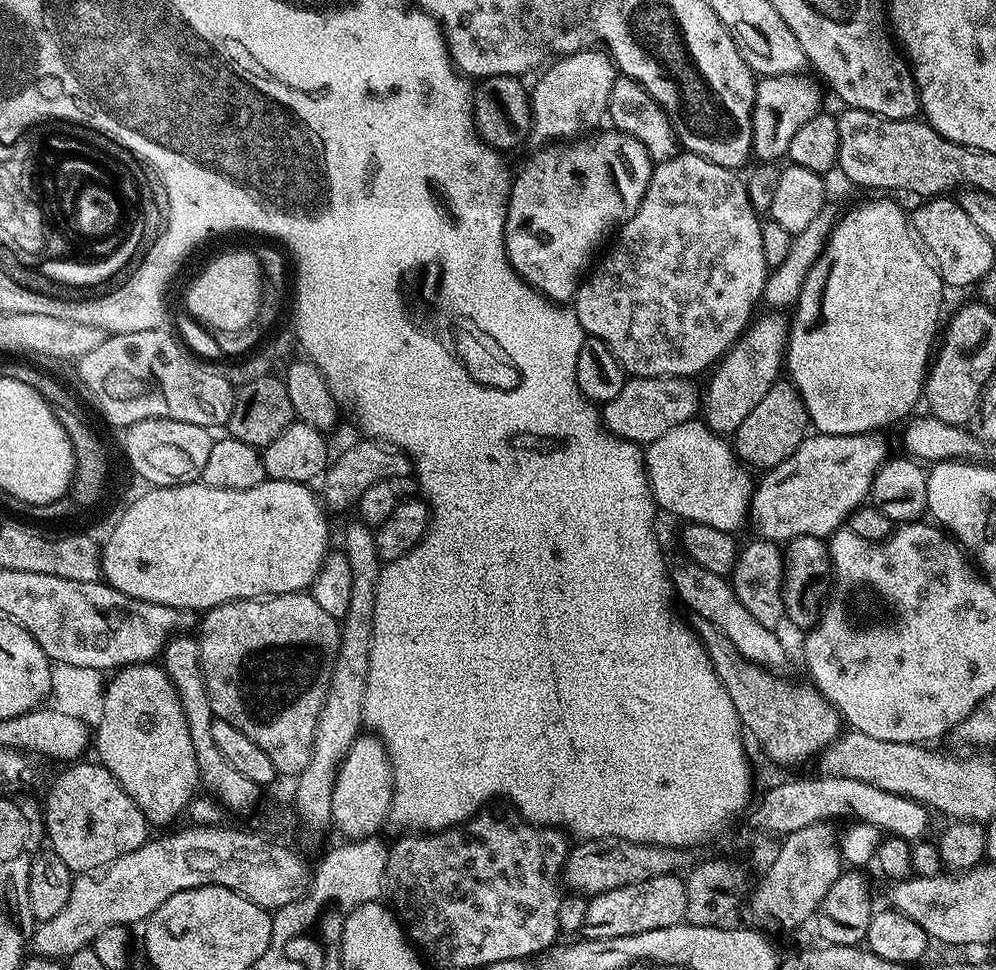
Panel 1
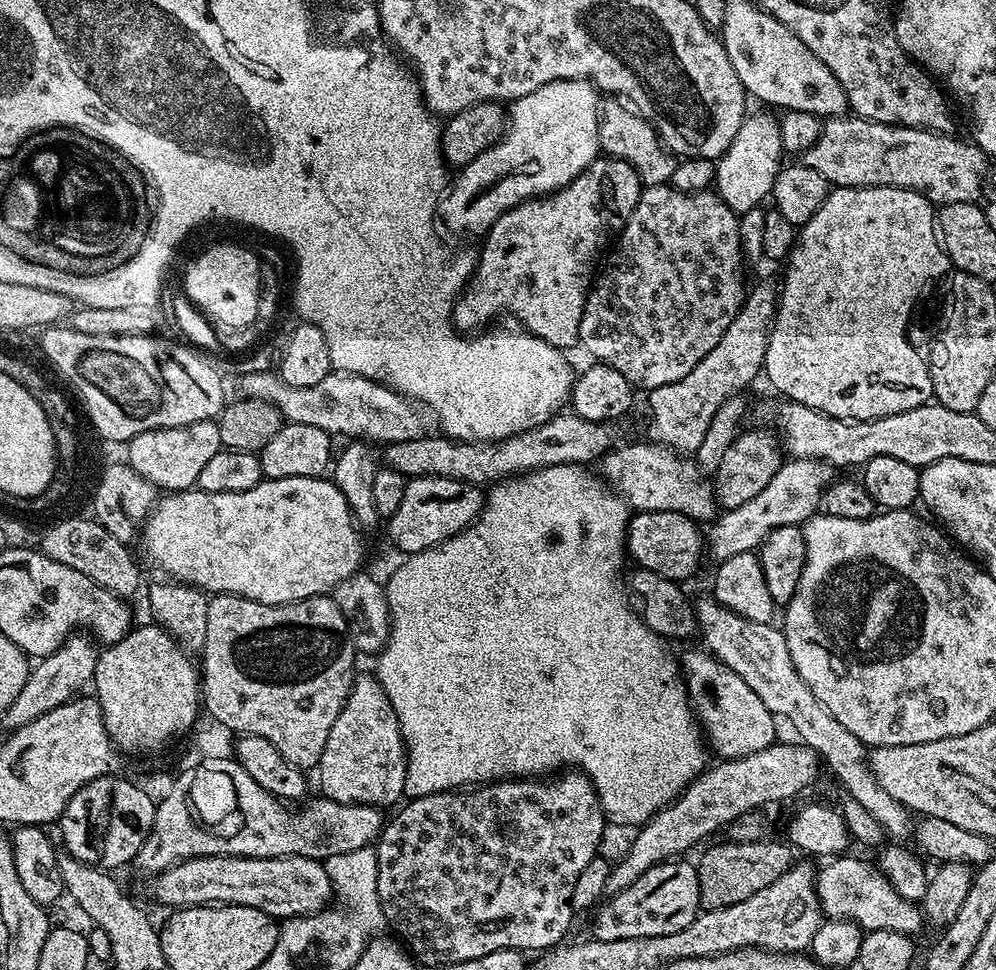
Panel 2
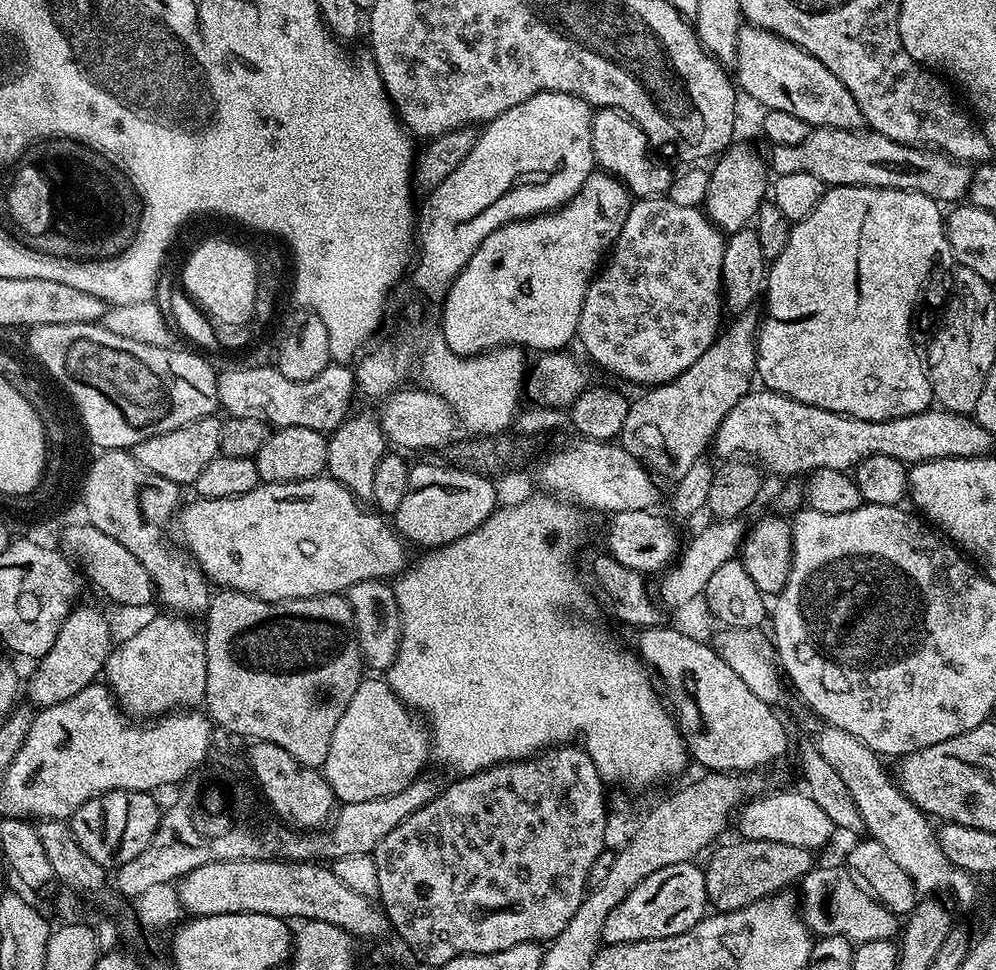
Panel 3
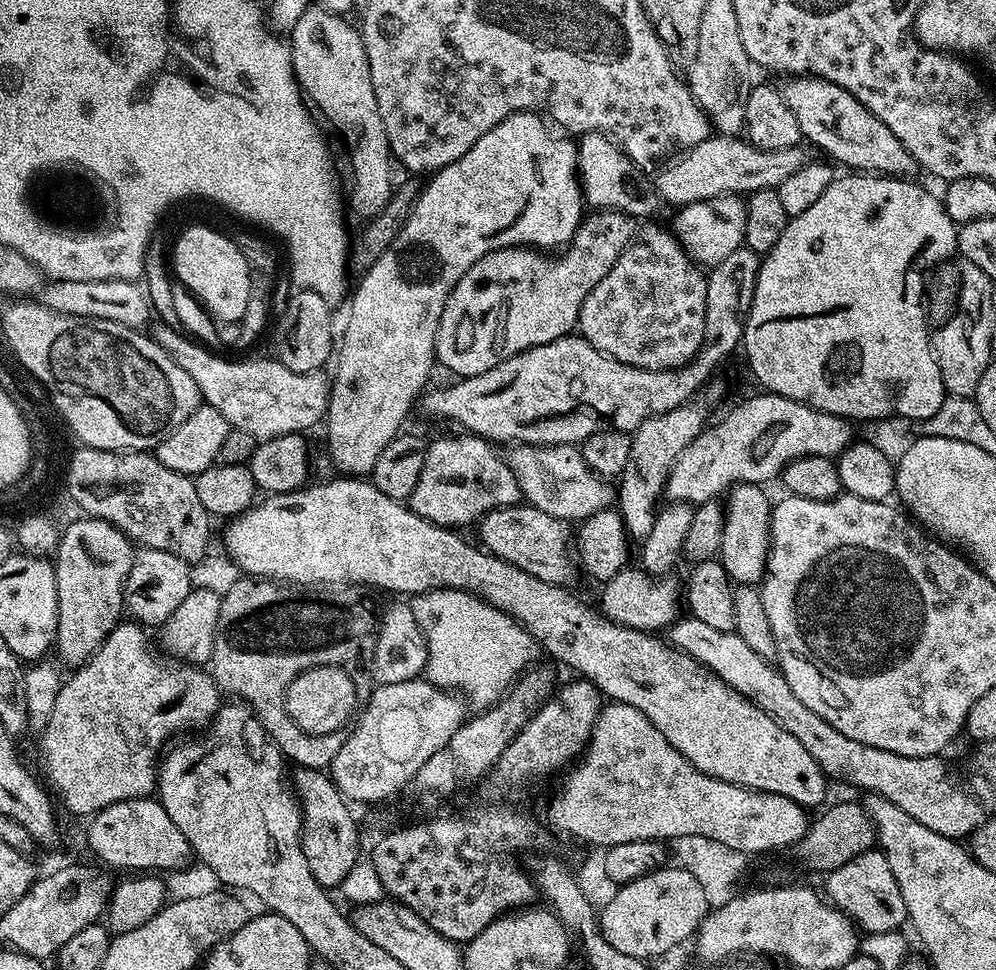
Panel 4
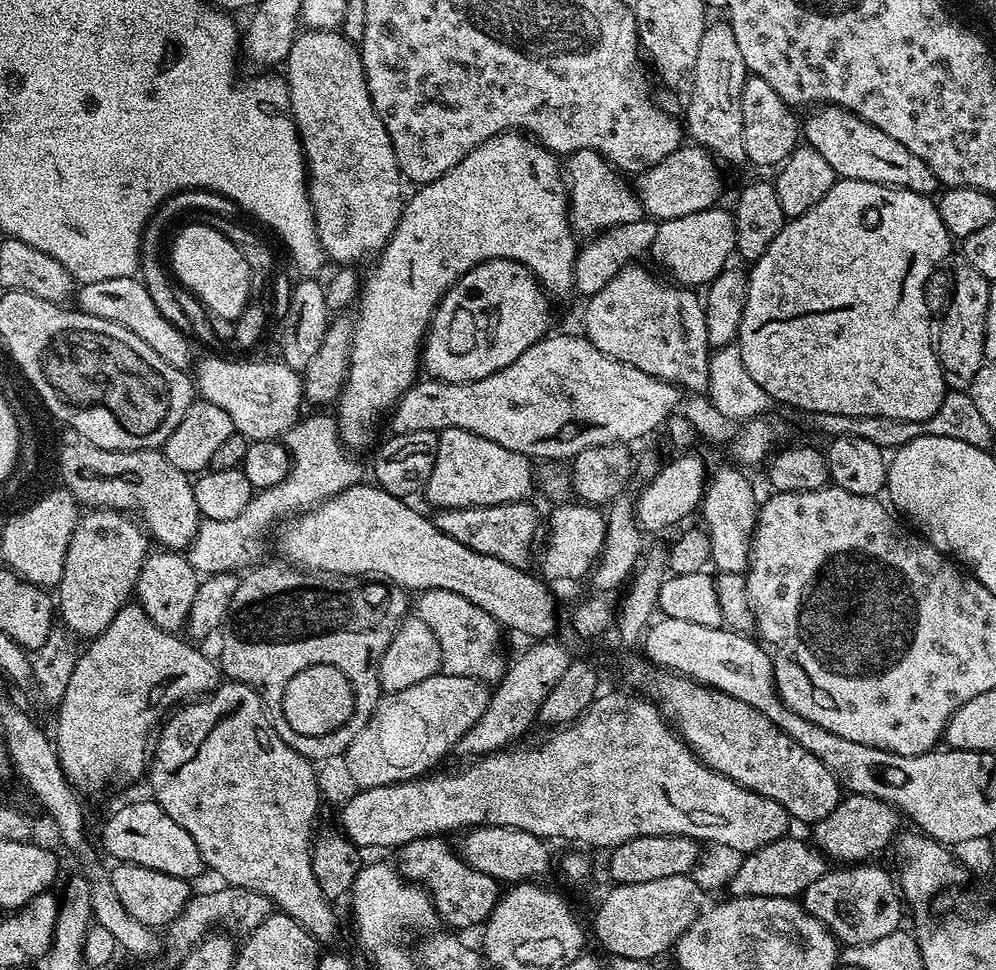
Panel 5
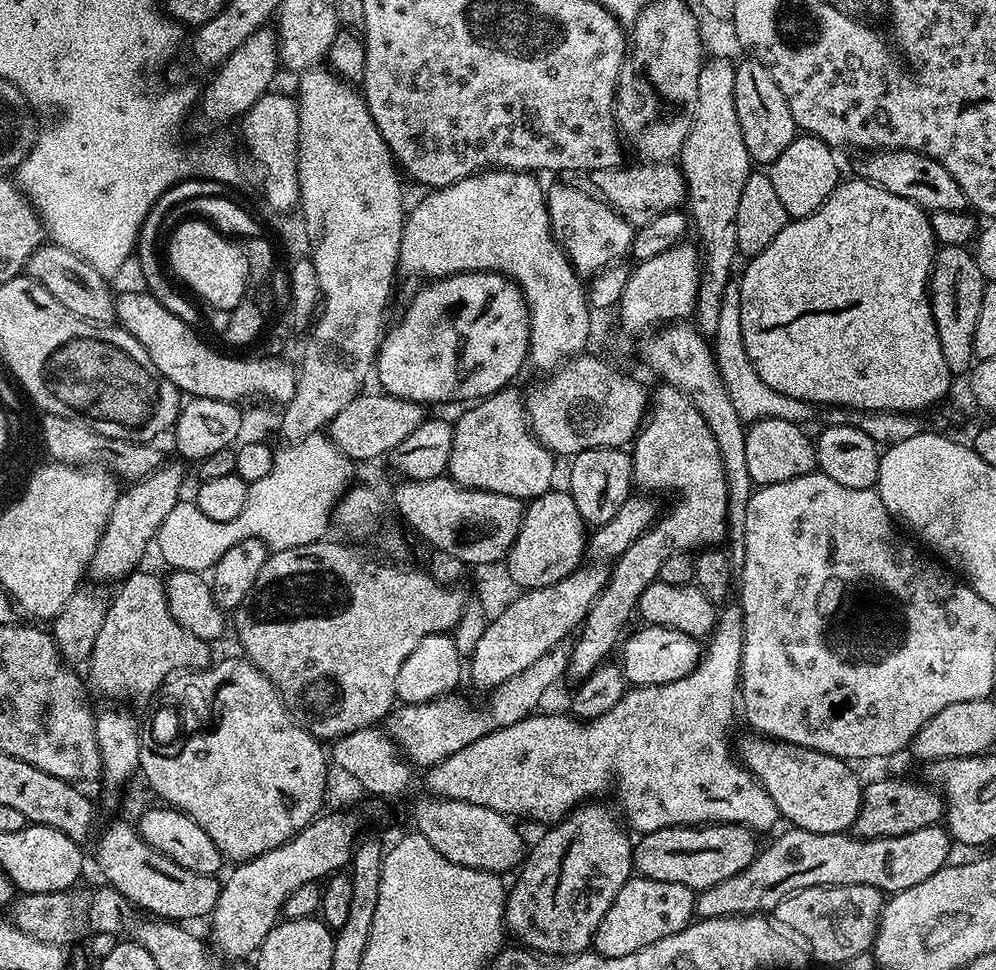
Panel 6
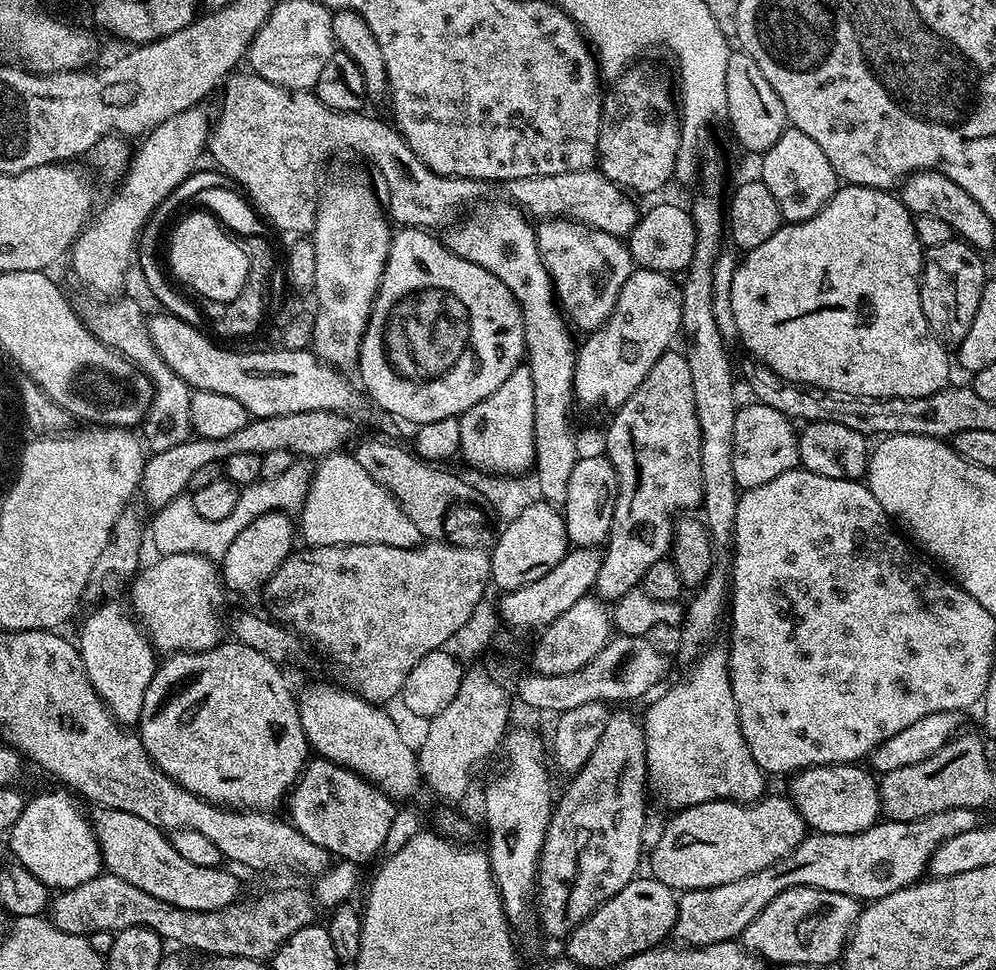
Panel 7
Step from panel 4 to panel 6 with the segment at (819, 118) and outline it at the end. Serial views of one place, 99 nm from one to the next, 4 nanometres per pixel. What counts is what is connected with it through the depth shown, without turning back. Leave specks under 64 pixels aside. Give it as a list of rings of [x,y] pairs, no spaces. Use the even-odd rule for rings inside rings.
[[[893,148],[876,150],[865,156],[868,157],[861,162],[859,172],[863,179],[872,181],[882,190],[890,190],[890,194],[898,194],[898,198],[906,198],[906,202],[914,202],[929,214],[938,210],[963,212],[969,207],[962,186],[954,182],[954,174],[950,174],[942,162],[934,162],[934,158],[926,154]]]

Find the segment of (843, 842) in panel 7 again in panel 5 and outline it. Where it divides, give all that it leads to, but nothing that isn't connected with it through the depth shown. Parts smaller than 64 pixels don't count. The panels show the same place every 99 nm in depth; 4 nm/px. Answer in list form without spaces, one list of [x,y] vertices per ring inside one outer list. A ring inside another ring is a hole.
[[[785,834],[780,840],[747,853],[730,883],[731,895],[799,897],[808,889],[810,882],[818,882],[826,871],[824,853],[805,840],[795,840],[792,834]]]

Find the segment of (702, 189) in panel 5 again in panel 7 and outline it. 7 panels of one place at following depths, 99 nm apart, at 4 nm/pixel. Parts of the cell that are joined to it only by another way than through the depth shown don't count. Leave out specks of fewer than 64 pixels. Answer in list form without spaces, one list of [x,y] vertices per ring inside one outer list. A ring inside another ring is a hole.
[[[595,167],[566,174],[534,174],[530,178],[507,181],[507,199],[532,218],[567,218],[588,224],[606,234],[621,238],[631,236],[641,218],[636,204],[625,189],[606,178]]]

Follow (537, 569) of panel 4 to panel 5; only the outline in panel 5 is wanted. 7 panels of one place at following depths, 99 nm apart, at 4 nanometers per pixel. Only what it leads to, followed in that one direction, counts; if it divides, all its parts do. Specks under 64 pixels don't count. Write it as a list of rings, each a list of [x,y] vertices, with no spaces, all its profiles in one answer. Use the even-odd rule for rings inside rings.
[[[515,500],[509,504],[499,504],[498,506],[474,506],[473,508],[442,508],[435,513],[434,519],[438,530],[442,530],[442,534],[450,534],[450,538],[462,542],[462,546],[470,546],[470,550],[474,550],[483,556],[490,558],[498,558],[498,562],[506,562],[515,568],[527,569],[528,563],[533,563],[534,552],[532,556],[532,547],[536,544],[536,531],[541,531],[542,516],[536,513],[536,508],[532,504],[528,504],[524,500]]]

